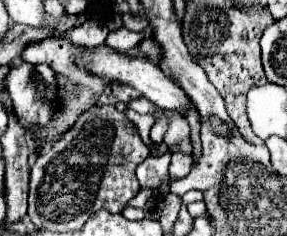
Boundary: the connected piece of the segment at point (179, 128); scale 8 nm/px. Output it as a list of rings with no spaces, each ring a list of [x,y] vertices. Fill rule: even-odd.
[[[168,114],[170,120],[170,128],[166,132],[164,142],[170,148],[170,154],[182,152],[186,156],[192,156],[192,144],[190,144],[190,126],[186,122],[184,116],[172,116]]]

